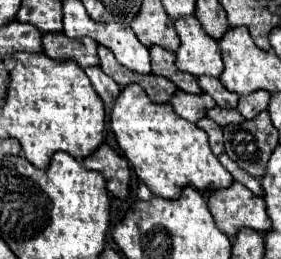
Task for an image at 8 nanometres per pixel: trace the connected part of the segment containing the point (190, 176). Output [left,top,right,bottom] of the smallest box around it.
[110,84,232,198]

